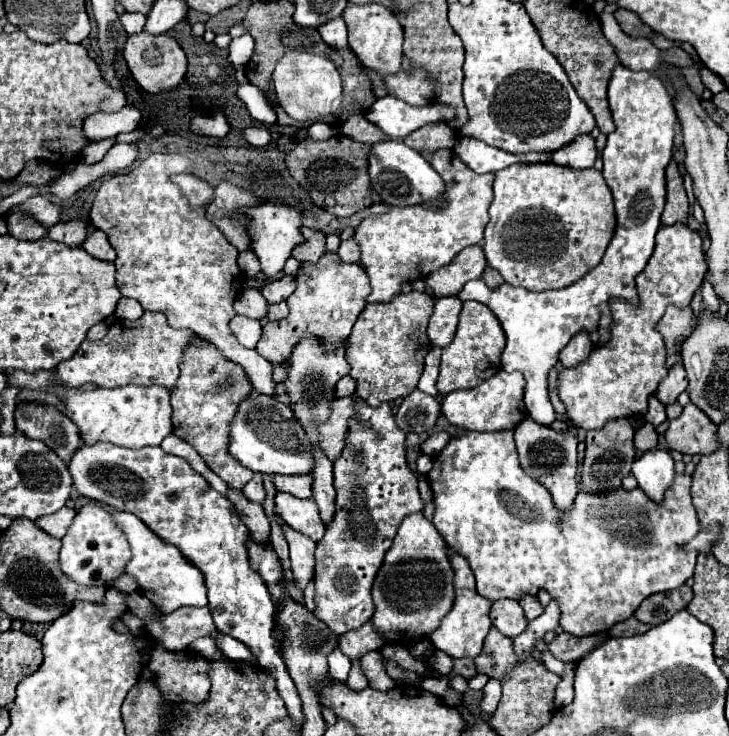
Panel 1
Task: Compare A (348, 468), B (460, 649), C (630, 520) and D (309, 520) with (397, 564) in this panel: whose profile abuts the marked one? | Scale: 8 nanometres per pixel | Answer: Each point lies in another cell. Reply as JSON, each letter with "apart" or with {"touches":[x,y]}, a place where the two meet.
{"A":{"touches":[382,562]},"B":{"touches":[454,592]},"C":{"touches":[439,534]},"D":"apart"}

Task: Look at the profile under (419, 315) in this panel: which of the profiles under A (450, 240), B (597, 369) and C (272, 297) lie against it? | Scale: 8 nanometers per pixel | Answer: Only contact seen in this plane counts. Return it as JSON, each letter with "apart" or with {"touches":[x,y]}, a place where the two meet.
{"A":{"touches":[384,302]},"B":"apart","C":"apart"}

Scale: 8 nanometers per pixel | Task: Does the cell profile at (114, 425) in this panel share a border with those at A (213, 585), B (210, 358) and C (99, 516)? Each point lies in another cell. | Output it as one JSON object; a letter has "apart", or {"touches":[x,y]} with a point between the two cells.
{"A":{"touches":[120,445]},"B":{"touches":[171,412]},"C":"apart"}

